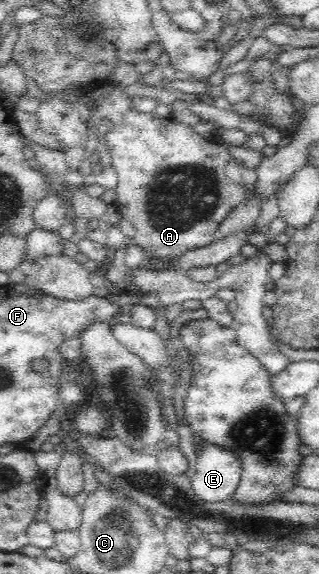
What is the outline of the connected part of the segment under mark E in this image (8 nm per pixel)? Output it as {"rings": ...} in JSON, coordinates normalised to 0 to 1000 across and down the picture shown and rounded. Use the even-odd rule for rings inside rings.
{"rings":[[[630,772],[605,808],[599,850],[643,875],[712,873],[755,833],[752,805],[696,780]]]}

